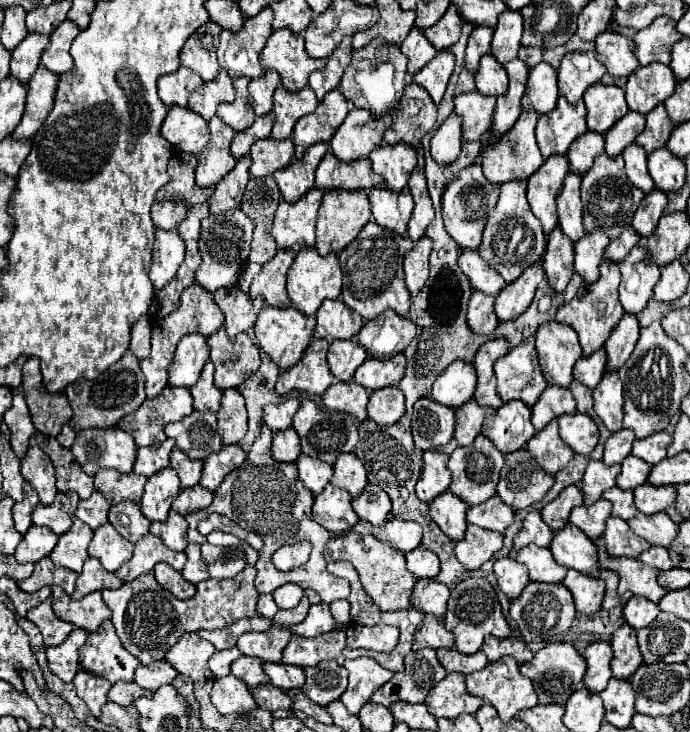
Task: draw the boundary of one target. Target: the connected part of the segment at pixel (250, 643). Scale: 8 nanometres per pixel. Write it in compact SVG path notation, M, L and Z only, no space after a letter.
M304 595L302 601L294 607L294 609L286 609L286 611L278 611L272 619L272 627L268 631L262 633L244 633L238 639L238 649L244 655L250 657L258 657L262 661L270 661L270 663L278 663L282 659L282 651L286 647L286 643L292 637L292 631L288 625L296 625L302 623L304 617L308 615L310 603L308 597Z

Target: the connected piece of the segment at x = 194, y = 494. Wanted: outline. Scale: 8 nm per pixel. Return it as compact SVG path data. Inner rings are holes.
M196 485L196 487L190 487L190 489L182 489L180 495L174 499L172 509L178 511L180 515L188 515L188 513L194 513L194 511L206 509L212 503L212 499L214 499L214 495L208 489Z

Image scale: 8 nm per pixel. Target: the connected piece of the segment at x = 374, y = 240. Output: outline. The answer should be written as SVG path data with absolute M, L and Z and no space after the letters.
M374 221L366 223L366 227L360 231L358 239L350 243L344 251L338 253L340 267L344 273L344 285L342 285L342 301L348 309L362 315L366 321L376 319L382 311L394 309L398 315L408 317L410 309L410 293L404 285L404 269L402 261L404 255L412 249L412 241L408 237L402 237L394 231L388 231Z

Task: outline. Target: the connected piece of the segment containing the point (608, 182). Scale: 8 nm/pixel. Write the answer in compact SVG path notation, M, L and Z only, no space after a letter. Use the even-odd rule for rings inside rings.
M600 155L594 163L594 167L582 175L582 203L584 203L584 229L590 233L594 229L600 229L610 239L616 239L624 227L632 223L632 215L638 209L644 193L636 189L624 171L624 159L622 155L610 159L606 155Z

